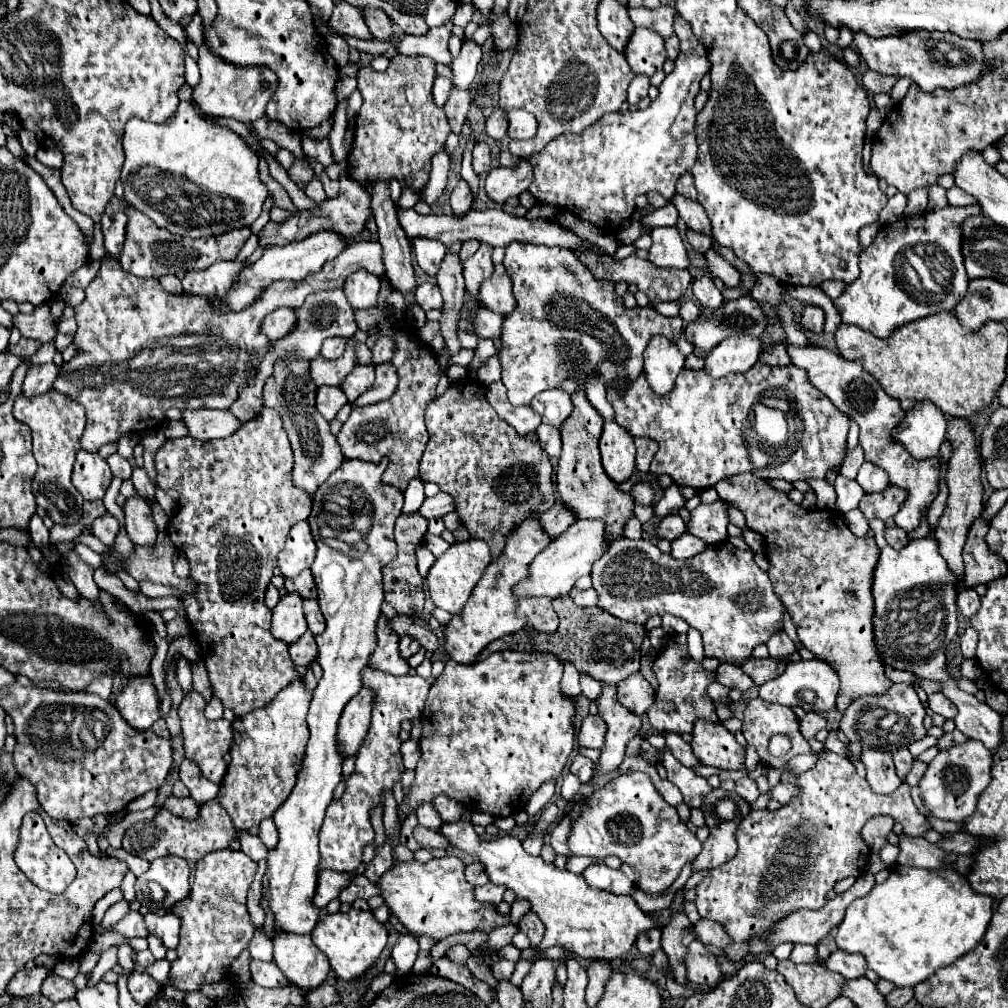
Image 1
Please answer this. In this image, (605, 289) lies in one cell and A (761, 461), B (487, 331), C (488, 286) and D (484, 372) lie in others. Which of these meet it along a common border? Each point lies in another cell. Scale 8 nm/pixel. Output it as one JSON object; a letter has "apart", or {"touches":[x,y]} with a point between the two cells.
{"A":{"touches":[616,378]},"B":{"touches":[501,327]},"C":{"touches":[512,289]},"D":{"touches":[500,365]}}

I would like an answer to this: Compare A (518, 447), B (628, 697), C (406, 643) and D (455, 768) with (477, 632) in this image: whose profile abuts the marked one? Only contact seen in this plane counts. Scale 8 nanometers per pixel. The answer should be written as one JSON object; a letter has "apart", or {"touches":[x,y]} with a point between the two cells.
{"A":{"touches":[512,530]},"B":"apart","C":"apart","D":{"touches":[463,663]}}

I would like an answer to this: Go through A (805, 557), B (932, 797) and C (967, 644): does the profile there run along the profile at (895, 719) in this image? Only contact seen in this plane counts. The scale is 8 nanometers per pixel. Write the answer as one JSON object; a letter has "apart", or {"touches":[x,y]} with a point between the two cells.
{"A":{"touches":[866,695]},"B":"apart","C":"apart"}

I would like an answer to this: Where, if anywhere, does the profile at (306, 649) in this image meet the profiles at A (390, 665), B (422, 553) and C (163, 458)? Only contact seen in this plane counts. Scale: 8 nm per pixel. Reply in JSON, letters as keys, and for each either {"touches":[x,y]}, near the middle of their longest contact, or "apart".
{"A":"apart","B":"apart","C":{"touches":[290,656]}}

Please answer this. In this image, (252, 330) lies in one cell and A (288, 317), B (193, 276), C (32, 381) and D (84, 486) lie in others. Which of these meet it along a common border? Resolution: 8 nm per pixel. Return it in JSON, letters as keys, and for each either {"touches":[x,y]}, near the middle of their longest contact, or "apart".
{"A":{"touches":[266,316]},"B":{"touches":[195,294]},"C":{"touches":[57,377]},"D":{"touches":[89,451]}}

